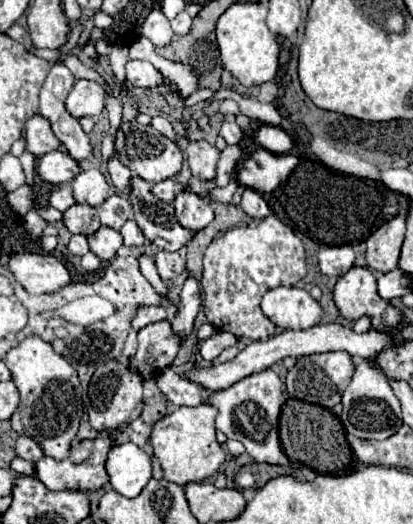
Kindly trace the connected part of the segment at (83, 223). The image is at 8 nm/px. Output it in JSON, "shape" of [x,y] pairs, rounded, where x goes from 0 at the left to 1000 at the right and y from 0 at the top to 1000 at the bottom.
{"shape":[[[179,389],[155,405],[150,416],[155,431],[174,443],[174,447],[203,447],[218,450],[228,447],[247,427],[237,420],[237,401],[213,393],[213,389]]]}

